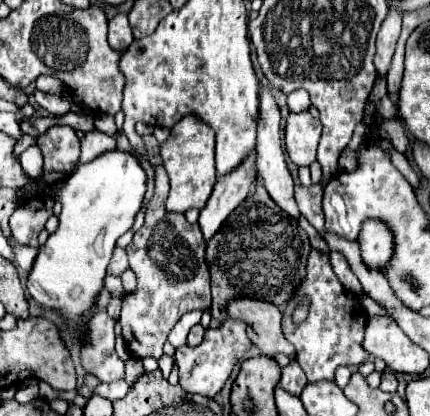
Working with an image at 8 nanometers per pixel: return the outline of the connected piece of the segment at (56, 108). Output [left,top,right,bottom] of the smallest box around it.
[33,90,70,116]

